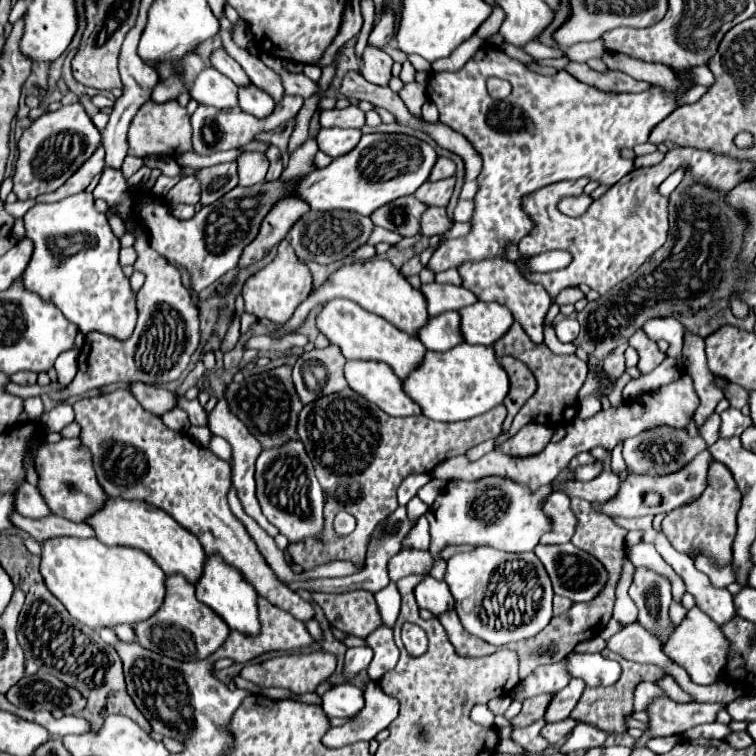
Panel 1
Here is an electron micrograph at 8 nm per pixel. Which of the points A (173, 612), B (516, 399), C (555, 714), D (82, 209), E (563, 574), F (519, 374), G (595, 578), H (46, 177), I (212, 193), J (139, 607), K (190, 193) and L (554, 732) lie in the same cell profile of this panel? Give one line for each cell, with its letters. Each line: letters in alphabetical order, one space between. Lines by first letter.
A
B F
C
D
E G
H
I
J
K
L

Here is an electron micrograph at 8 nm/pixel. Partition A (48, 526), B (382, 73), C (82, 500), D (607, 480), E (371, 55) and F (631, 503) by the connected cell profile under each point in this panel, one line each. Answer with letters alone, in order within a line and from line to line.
A
B E
C
D
F

